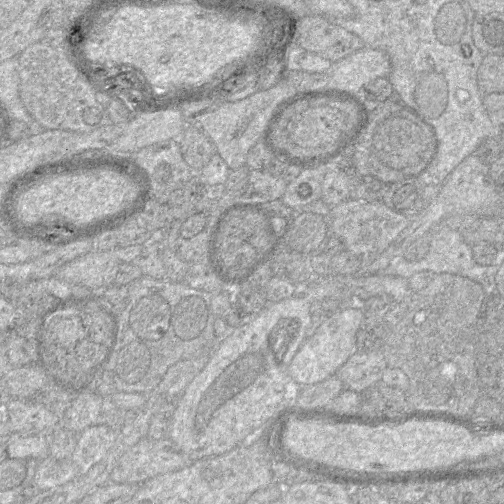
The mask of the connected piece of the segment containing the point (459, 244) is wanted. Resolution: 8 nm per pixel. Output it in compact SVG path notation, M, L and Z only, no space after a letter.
M458 229L433 230L427 236L429 251L423 259L408 261L403 256L395 257L381 274L409 279L414 274L422 271L431 271L434 274L450 273L479 283L487 296L498 295L496 287L498 264L480 265L477 263L472 253L472 245L465 241Z

